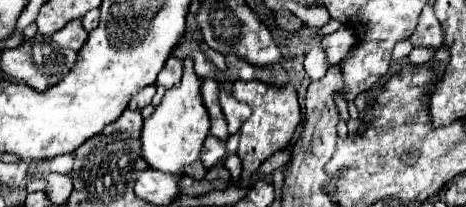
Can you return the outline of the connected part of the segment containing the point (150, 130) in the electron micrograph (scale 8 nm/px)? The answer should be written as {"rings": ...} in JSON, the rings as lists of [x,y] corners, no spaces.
{"rings":[[[183,61],[183,79],[175,89],[167,89],[163,101],[153,111],[151,117],[145,119],[141,143],[143,157],[149,167],[165,173],[181,173],[185,165],[191,165],[199,159],[203,141],[209,133],[209,113],[201,99],[201,77],[193,71],[193,61]]]}

